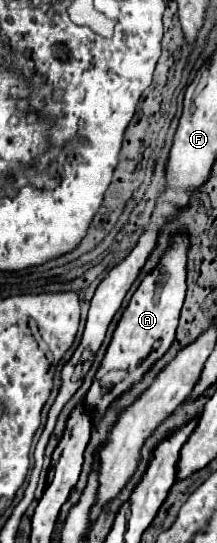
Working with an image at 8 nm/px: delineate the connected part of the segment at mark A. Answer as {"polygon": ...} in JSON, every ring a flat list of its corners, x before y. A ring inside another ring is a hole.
{"polygon":[[177,232,171,236,171,244,165,250,165,254,161,256,159,264,143,278,143,282,139,284,139,288,135,290,127,310,123,312,123,318,119,320,111,344,105,352,105,358,95,374,93,386,87,392,87,406,91,406,93,412,93,420,97,422,103,414,103,410,107,408,107,404,117,398,121,392,125,392,127,388,131,388,131,384,135,384,137,380,141,380,141,376,155,364,155,360,159,360,167,348,171,346,173,338,175,338,175,330,177,330,177,322,179,322,179,314,183,308,183,300,185,300,185,292,187,292,187,252,189,252,189,244,191,238,187,232],[111,370,119,370,125,376,113,384,109,390,105,390,101,386,101,378,111,372]]}

